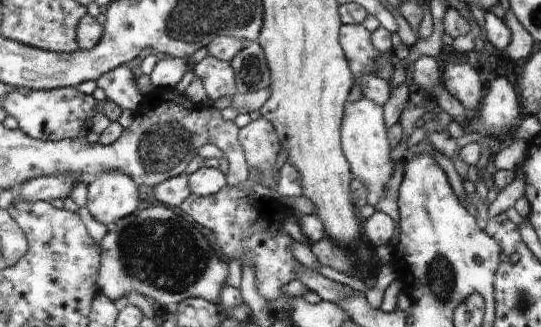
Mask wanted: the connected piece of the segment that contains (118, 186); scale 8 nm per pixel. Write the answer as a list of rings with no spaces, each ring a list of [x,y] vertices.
[[[104,172],[90,182],[88,206],[101,223],[112,226],[138,212],[139,184],[127,173]]]

